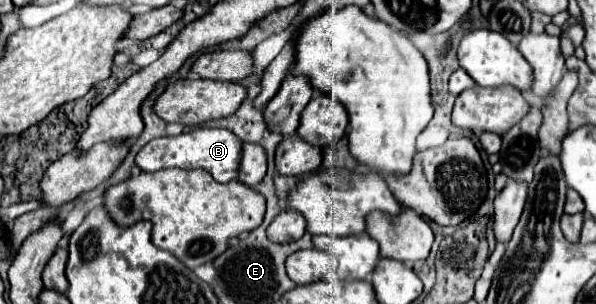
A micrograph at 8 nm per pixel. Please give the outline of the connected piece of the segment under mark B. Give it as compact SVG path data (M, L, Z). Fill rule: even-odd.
M195 128L179 136L163 136L147 142L135 156L135 164L145 172L157 172L161 168L181 168L181 170L207 170L219 182L231 182L239 172L241 140L223 128Z

